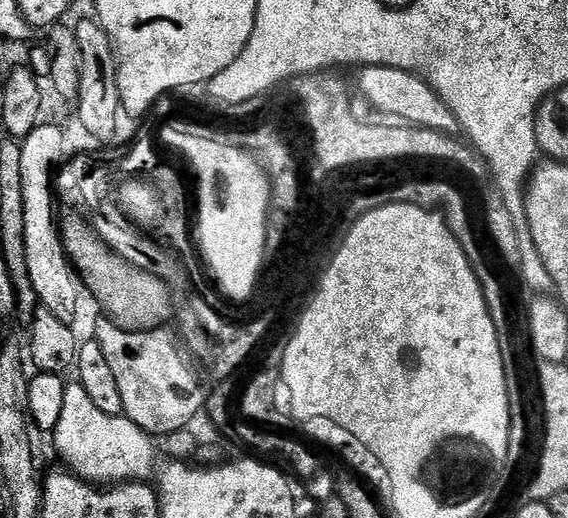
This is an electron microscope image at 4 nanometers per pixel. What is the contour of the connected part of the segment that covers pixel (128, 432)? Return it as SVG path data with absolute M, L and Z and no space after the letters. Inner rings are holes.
M79 383L66 386L64 411L60 411L60 423L56 423L52 440L59 459L66 464L63 466L69 472L102 487L111 483L149 482L155 476L156 466L159 464L158 453L154 450L155 438L125 415L100 411Z

